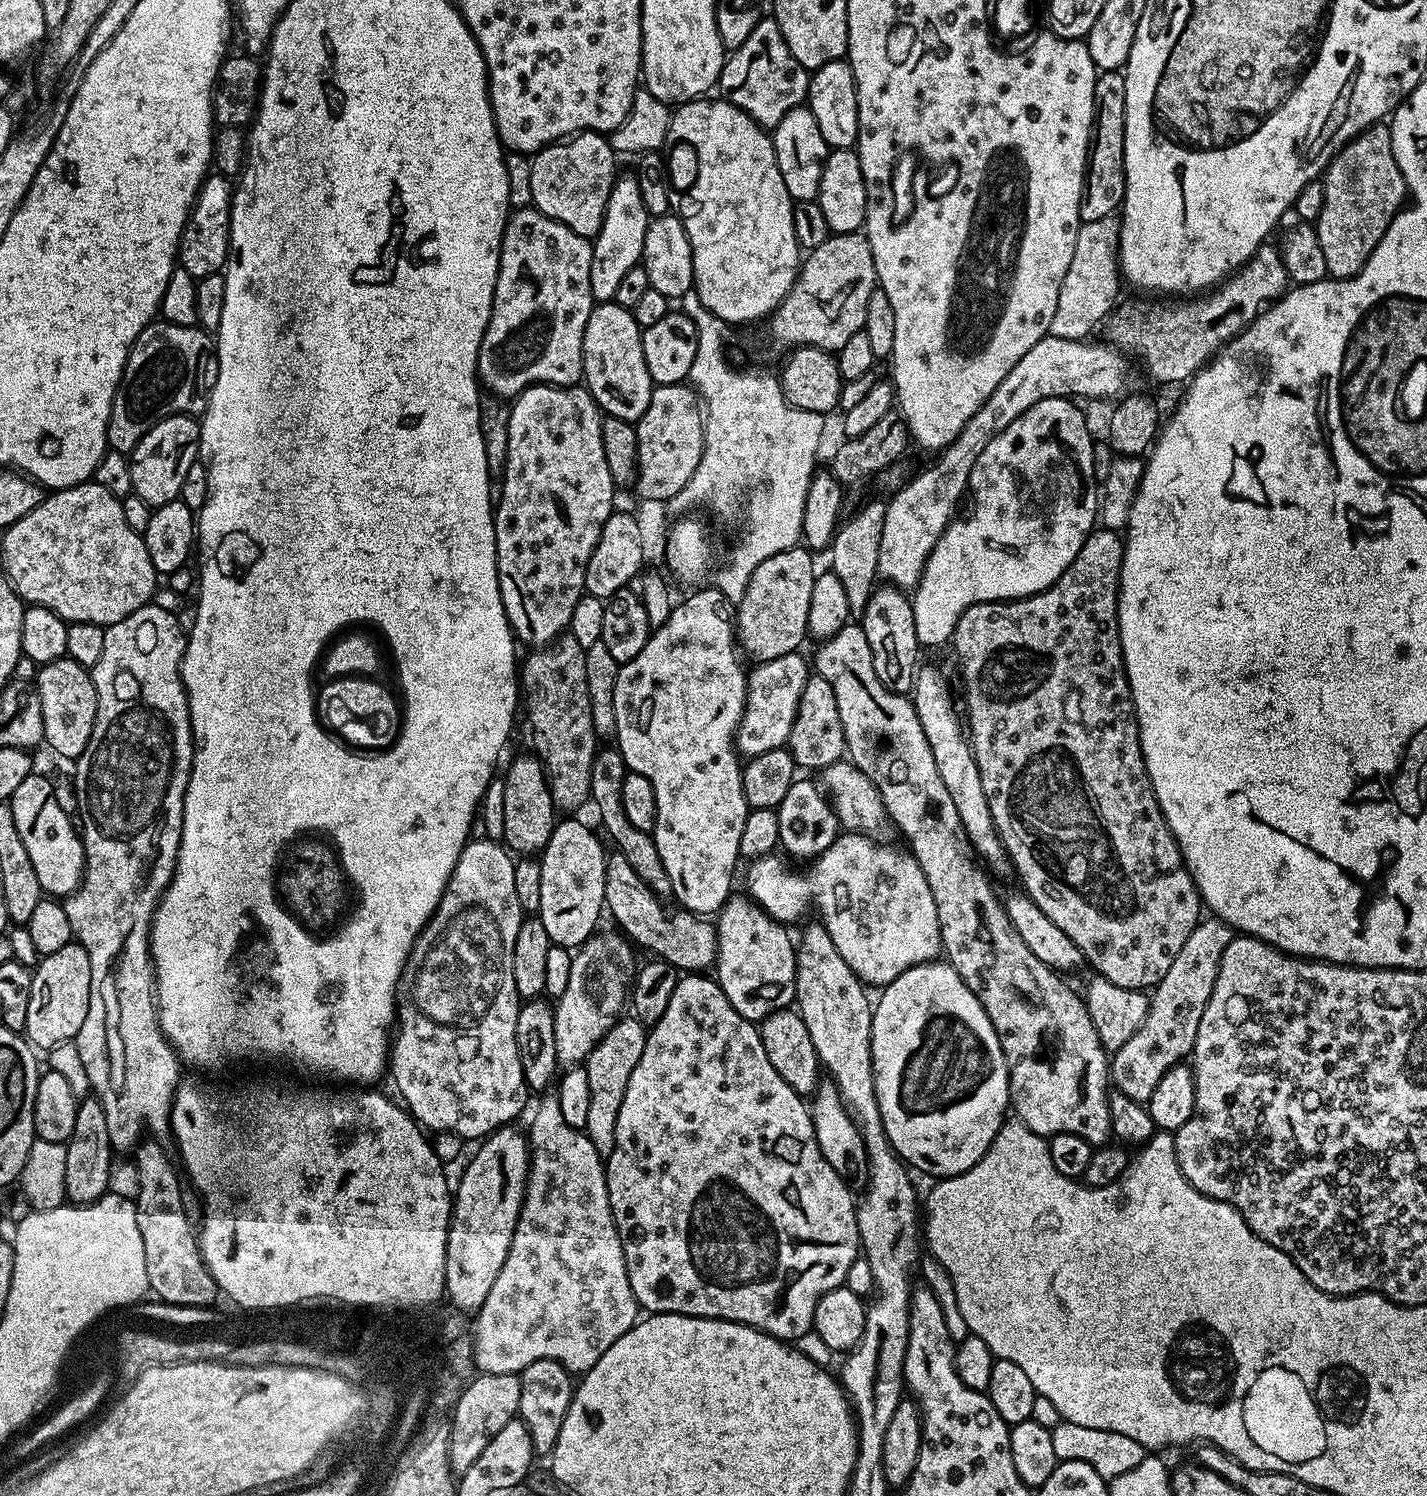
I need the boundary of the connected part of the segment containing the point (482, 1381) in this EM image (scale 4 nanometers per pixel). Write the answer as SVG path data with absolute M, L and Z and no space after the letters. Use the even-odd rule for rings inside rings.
M480 1372L476 1374L464 1390L458 1402L450 1411L452 1428L447 1429L448 1434L448 1465L453 1473L459 1474L470 1470L474 1461L486 1450L490 1438L506 1426L506 1422L517 1419L520 1407L518 1398L522 1398L522 1382L515 1372L510 1374L490 1374Z

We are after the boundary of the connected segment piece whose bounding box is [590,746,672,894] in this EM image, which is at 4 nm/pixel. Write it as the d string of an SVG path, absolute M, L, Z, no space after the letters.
M615 746L601 747L596 753L590 774L591 803L596 803L600 820L604 823L609 838L620 847L619 859L630 862L634 874L638 874L638 878L642 878L642 882L646 882L653 892L671 893L670 878L666 874L666 866L662 866L662 858L658 854L658 846L652 841L652 834L638 830L638 826L631 824L630 818L626 818L626 810L622 808L622 782L628 774L628 767L624 764L624 755L620 753L620 749Z

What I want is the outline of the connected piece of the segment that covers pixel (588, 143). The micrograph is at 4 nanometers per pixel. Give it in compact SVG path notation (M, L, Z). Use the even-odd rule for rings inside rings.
M578 132L557 143L548 144L531 157L531 207L551 220L562 222L574 234L594 238L602 230L602 218L610 202L610 190L618 179L617 153L607 135Z

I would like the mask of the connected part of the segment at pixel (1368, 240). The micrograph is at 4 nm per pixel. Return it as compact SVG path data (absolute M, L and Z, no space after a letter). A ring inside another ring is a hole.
M1384 122L1374 124L1348 141L1329 160L1322 183L1324 205L1314 227L1326 257L1328 276L1345 280L1360 273L1374 246L1382 242L1382 234L1406 204L1404 175L1398 162L1394 162L1391 127Z

